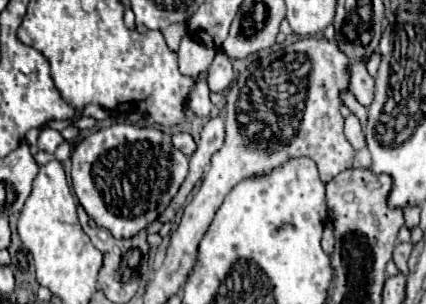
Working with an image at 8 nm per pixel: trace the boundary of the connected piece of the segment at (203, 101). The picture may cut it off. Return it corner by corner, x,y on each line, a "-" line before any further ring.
198,81
194,91
190,93
186,105
198,115
198,117
208,117
212,111
212,101
210,101
210,87
206,81

